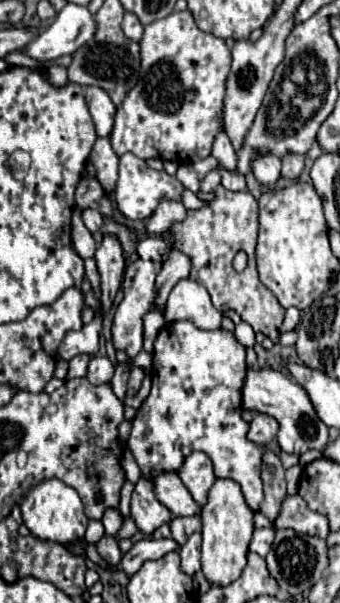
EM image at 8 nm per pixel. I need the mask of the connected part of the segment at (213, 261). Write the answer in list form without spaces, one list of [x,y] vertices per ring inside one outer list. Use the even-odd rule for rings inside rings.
[[[222,184],[214,188],[214,200],[206,202],[198,210],[188,210],[186,218],[182,222],[174,222],[172,228],[164,234],[166,240],[172,240],[172,248],[178,248],[184,252],[184,242],[202,242],[202,254],[200,250],[194,252],[192,256],[192,270],[190,278],[204,284],[206,290],[212,296],[214,306],[220,312],[234,310],[242,316],[244,322],[248,322],[254,332],[262,332],[268,336],[274,344],[278,342],[278,326],[284,320],[284,308],[278,304],[274,294],[258,280],[258,270],[256,270],[256,258],[254,258],[254,248],[256,248],[256,236],[258,236],[258,202],[250,192],[232,192],[226,190]],[[238,242],[250,242],[248,250],[248,266],[244,272],[236,272],[232,268],[232,260],[236,252],[240,250]]]

